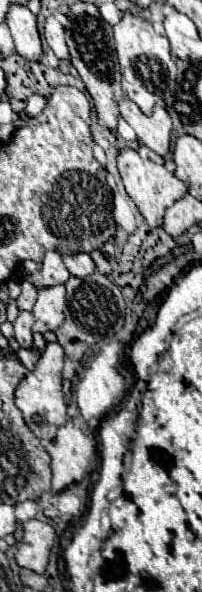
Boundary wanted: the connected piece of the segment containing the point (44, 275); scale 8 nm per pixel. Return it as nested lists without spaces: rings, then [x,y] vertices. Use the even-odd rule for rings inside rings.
[[[46,252],[44,260],[42,260],[42,268],[38,272],[32,272],[26,276],[26,280],[36,288],[48,288],[48,286],[56,286],[56,284],[64,284],[68,280],[68,270],[60,258],[58,252]]]

